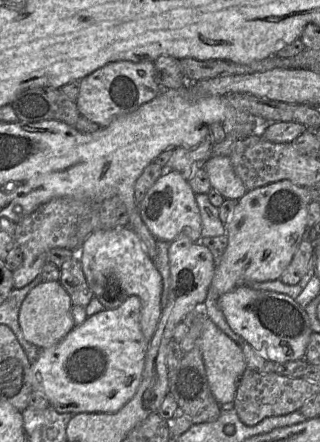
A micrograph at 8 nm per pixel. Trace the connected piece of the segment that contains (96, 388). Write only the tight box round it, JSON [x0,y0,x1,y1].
[31,296,149,413]

